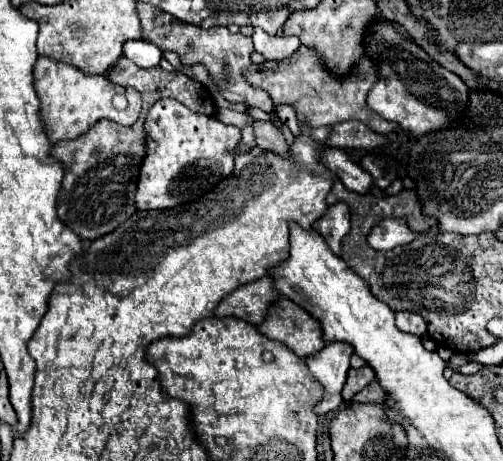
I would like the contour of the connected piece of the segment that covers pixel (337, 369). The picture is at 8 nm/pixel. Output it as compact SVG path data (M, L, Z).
M332 342L324 346L318 354L306 358L310 374L324 386L324 396L314 406L316 414L328 414L344 404L340 392L346 382L346 372L350 370L352 352L354 350L350 344Z

